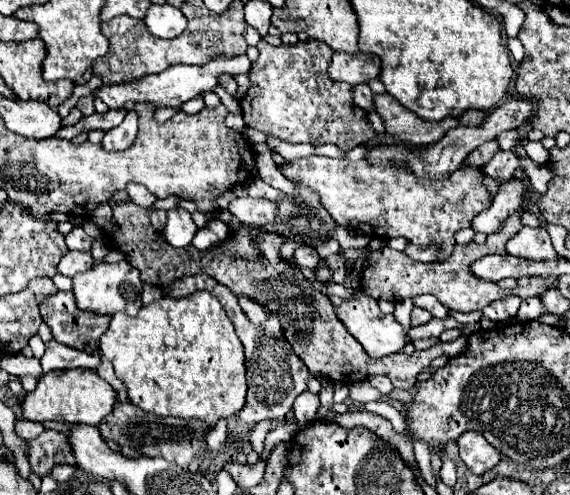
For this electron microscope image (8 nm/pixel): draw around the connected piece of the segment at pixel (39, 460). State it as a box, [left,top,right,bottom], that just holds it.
[26,430,76,478]

